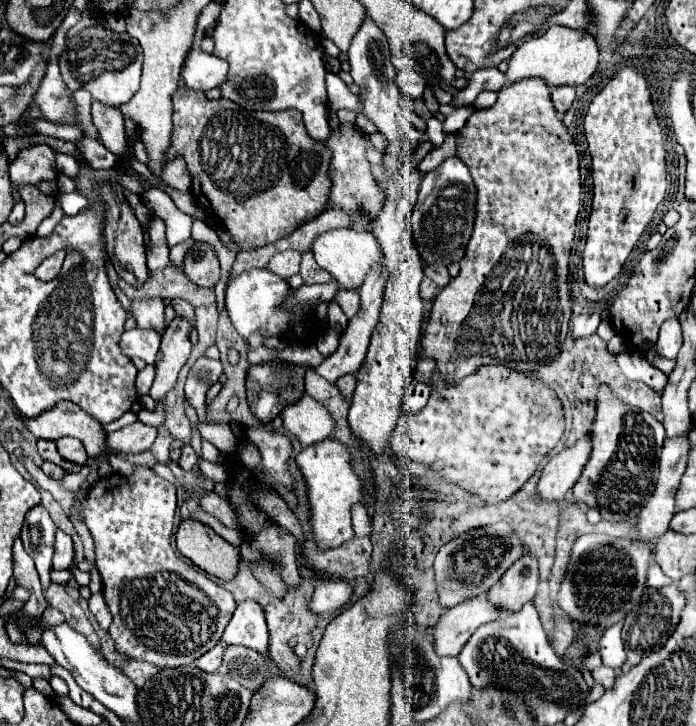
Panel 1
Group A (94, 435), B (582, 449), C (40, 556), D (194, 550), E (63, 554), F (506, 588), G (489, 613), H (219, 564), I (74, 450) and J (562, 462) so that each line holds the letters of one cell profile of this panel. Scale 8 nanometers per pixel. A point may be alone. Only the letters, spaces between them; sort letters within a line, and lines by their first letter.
A
B J
C
D H
E
F
G
I

